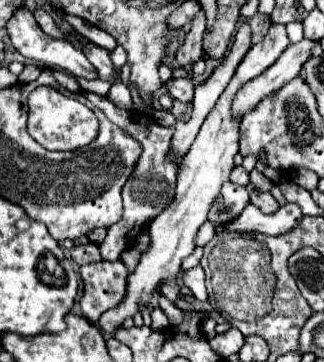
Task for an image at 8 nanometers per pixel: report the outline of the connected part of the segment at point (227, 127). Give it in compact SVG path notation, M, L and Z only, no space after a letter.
M271 24L267 34L263 36L261 42L257 42L255 46L251 46L251 50L245 54L245 58L241 60L235 76L231 78L229 86L225 88L225 92L221 94L221 98L217 100L215 108L209 112L209 116L205 118L195 142L191 144L189 152L183 156L183 162L179 166L177 172L177 188L175 188L175 198L173 202L151 222L149 226L149 248L141 254L141 260L137 264L137 268L127 276L127 294L125 298L111 310L103 312L99 318L99 328L105 334L115 334L121 324L127 318L133 318L135 314L139 314L143 308L153 310L151 306L151 298L157 292L157 288L165 282L165 280L173 280L177 278L177 274L181 272L181 262L183 258L187 258L193 250L195 250L195 238L199 228L207 222L207 214L211 210L211 206L215 204L215 200L219 198L221 186L223 182L229 180L229 172L233 168L233 156L239 152L237 146L237 136L239 136L239 124L233 120L231 116L231 100L235 96L235 92L251 78L255 78L259 72L263 72L265 68L269 68L277 58L281 56L281 52L289 46L289 38L287 38L287 30L283 24Z

